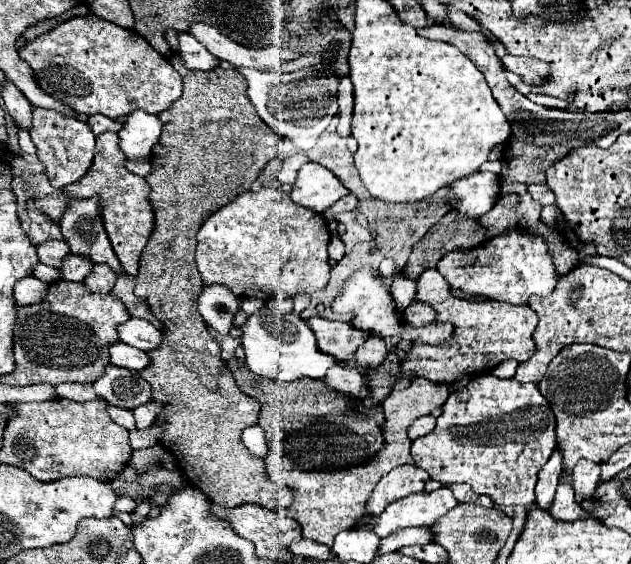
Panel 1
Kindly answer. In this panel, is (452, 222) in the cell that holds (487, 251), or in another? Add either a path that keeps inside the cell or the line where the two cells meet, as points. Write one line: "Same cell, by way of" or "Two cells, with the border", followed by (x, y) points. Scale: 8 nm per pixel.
Two cells, with the border (436, 267), (445, 255), (452, 253), (452, 250), (470, 251), (486, 239)

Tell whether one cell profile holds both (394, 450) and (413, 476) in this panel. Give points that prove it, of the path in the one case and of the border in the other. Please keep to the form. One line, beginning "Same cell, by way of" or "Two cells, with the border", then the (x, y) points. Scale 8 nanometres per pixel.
Two cells, with the border (354, 528), (357, 519), (365, 515), (368, 498), (376, 484), (398, 466), (415, 465)

